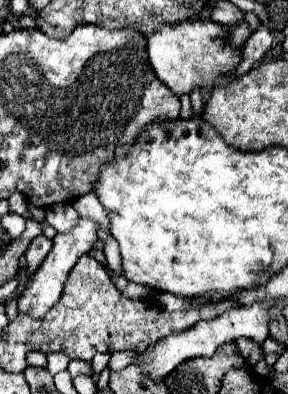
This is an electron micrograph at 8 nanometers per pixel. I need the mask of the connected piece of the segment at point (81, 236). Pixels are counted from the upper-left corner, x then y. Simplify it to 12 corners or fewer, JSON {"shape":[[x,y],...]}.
{"shape":[[80,218],[54,246],[18,312],[34,320],[60,300],[68,272],[98,240],[96,222]]}

